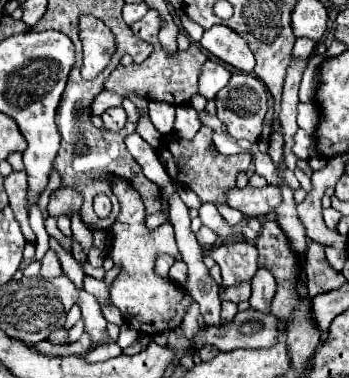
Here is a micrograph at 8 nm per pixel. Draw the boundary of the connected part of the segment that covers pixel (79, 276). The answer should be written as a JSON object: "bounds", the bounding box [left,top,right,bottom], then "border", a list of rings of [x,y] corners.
{"bounds":[49,237,85,289],"border":[[[49,237],[49,247],[57,253],[59,257],[59,263],[61,263],[61,269],[63,269],[63,275],[67,275],[77,289],[83,289],[83,277],[85,277],[85,271],[83,267],[73,259],[71,251],[61,247],[61,243],[55,239],[55,237]]]}

